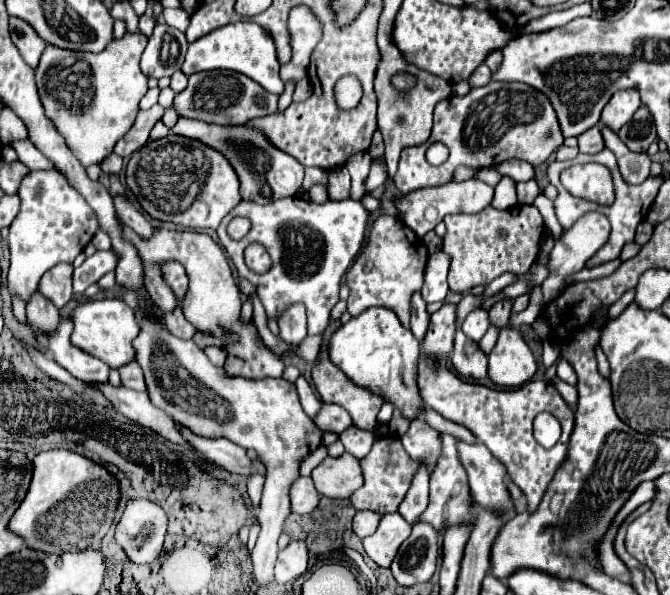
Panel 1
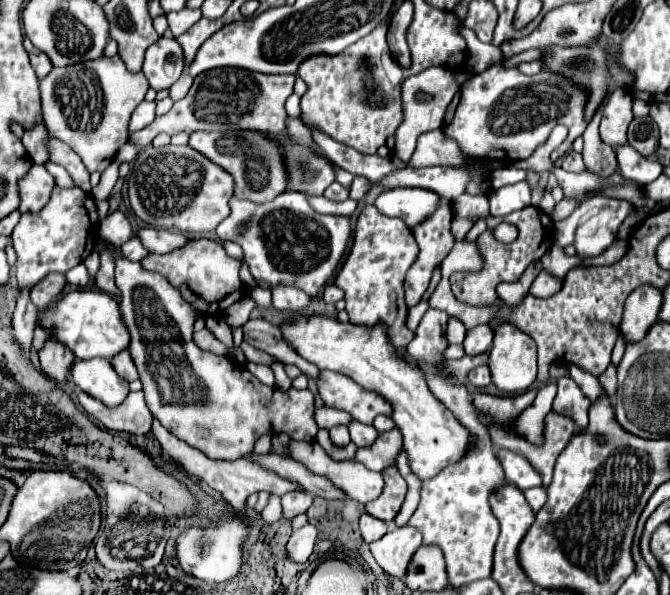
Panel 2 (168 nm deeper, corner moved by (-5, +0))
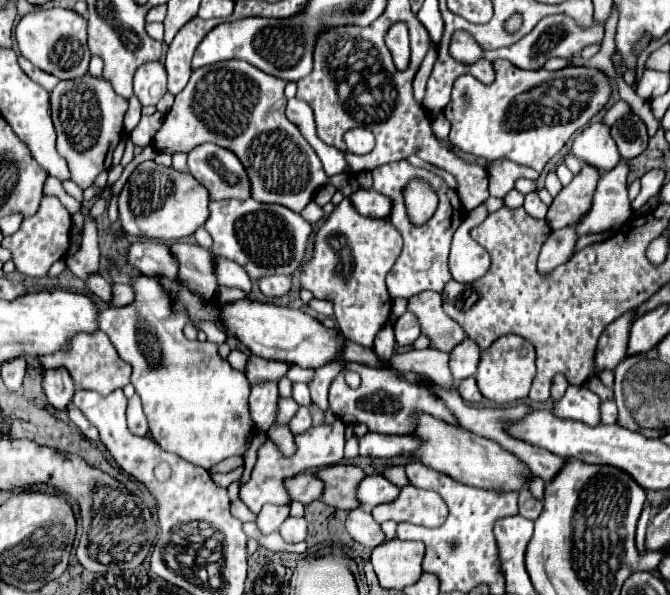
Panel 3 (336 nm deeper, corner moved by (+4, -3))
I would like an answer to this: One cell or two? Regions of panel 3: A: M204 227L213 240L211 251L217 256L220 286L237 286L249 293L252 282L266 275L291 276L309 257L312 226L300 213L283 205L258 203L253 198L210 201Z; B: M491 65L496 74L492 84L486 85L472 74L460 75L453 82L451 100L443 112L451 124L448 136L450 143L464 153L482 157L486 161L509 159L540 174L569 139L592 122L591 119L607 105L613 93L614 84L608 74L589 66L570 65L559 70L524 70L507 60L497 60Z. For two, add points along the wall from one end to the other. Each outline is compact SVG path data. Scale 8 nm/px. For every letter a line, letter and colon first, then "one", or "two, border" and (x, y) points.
A: two, border (217, 256), (234, 260), (252, 281)
B: one

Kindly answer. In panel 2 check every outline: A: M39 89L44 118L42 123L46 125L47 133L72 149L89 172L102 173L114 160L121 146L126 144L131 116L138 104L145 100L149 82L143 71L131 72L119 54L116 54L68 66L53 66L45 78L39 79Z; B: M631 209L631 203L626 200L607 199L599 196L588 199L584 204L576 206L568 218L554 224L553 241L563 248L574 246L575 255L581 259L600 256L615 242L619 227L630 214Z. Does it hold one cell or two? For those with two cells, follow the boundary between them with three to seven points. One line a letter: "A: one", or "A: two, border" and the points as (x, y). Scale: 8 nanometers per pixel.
A: one
B: one

